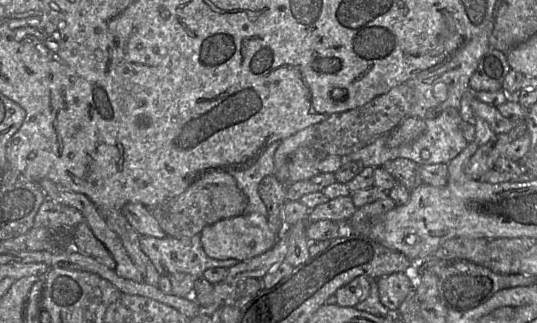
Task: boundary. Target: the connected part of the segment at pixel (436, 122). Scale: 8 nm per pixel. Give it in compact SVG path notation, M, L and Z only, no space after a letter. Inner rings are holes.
M492 18L480 33L467 41L440 68L426 74L417 75L405 82L413 90L412 104L408 116L419 117L426 123L426 130L420 137L409 144L390 148L386 145L387 135L382 135L358 151L341 156L341 164L361 161L365 167L380 167L386 162L398 158L410 159L418 165L447 164L456 157L468 144L460 129L460 124L463 122L461 118L461 99L469 89L469 80L475 72L479 61L491 48L489 37L493 27L494 19ZM430 108L434 108L437 111L437 115L433 118L428 118L426 114Z

